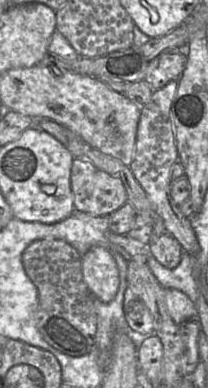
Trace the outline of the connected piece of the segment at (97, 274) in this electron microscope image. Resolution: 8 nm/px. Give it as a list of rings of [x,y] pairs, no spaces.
[[[94,246],[83,254],[82,274],[95,298],[108,303],[115,297],[119,286],[119,272],[109,250]]]

